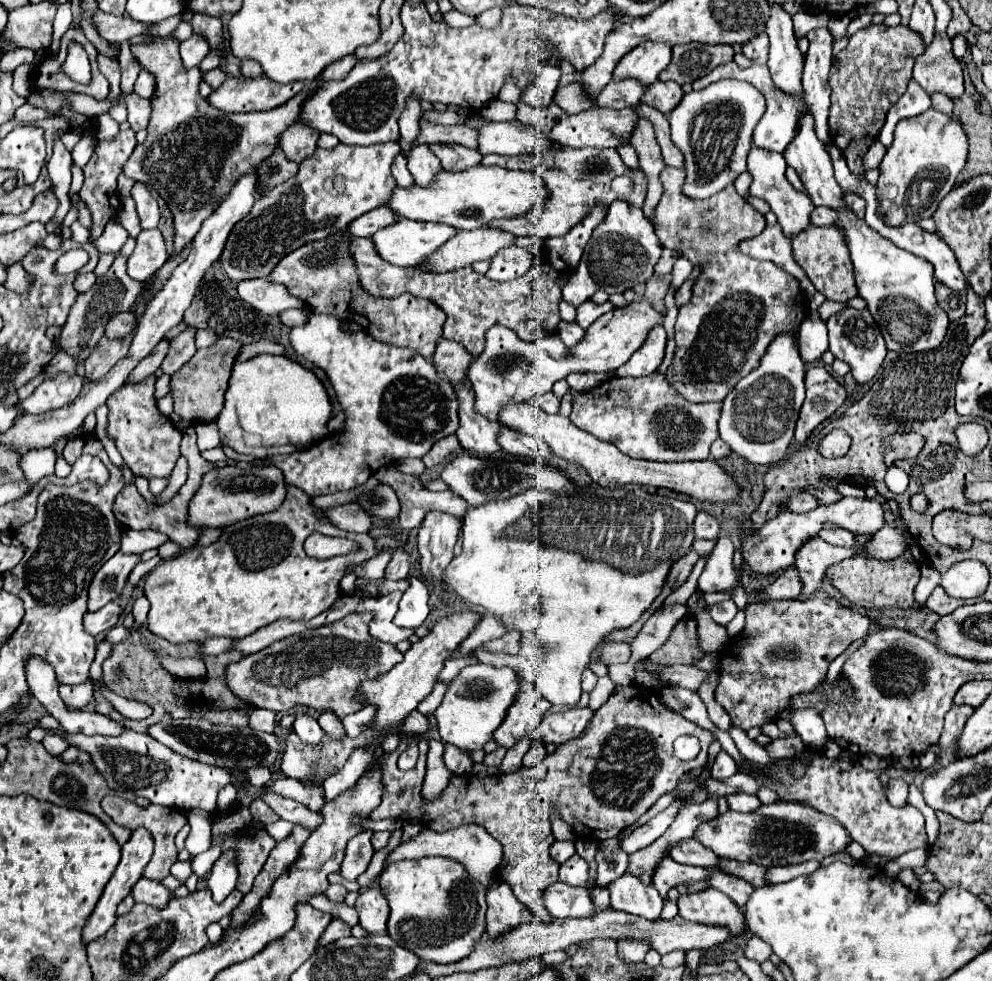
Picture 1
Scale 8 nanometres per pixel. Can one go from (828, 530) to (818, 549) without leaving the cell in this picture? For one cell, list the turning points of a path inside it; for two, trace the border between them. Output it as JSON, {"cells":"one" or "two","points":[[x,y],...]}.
{"cells":"two","points":[[818,535],[823,540],[825,540],[825,542],[828,542],[833,546],[840,546],[845,548],[852,548],[855,546],[855,535]]}

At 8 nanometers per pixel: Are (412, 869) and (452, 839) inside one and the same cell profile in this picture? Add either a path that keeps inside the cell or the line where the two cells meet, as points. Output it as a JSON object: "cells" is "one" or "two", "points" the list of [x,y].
{"cells":"two","points":[[387,863],[433,856],[450,858],[462,864],[467,874],[477,879],[488,889]]}

